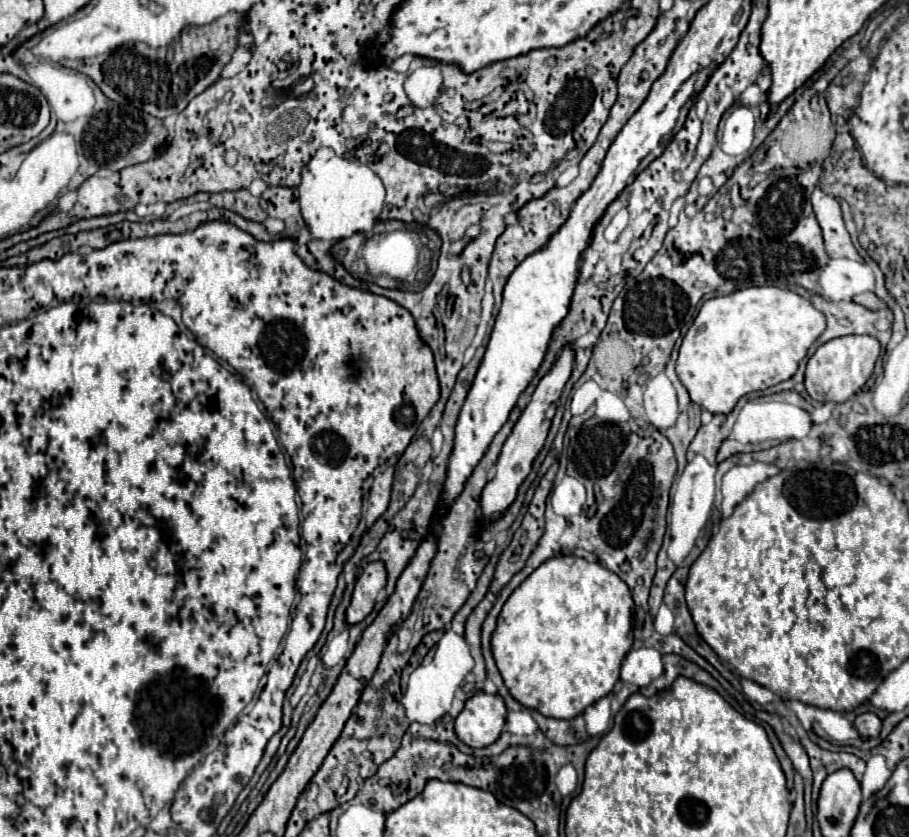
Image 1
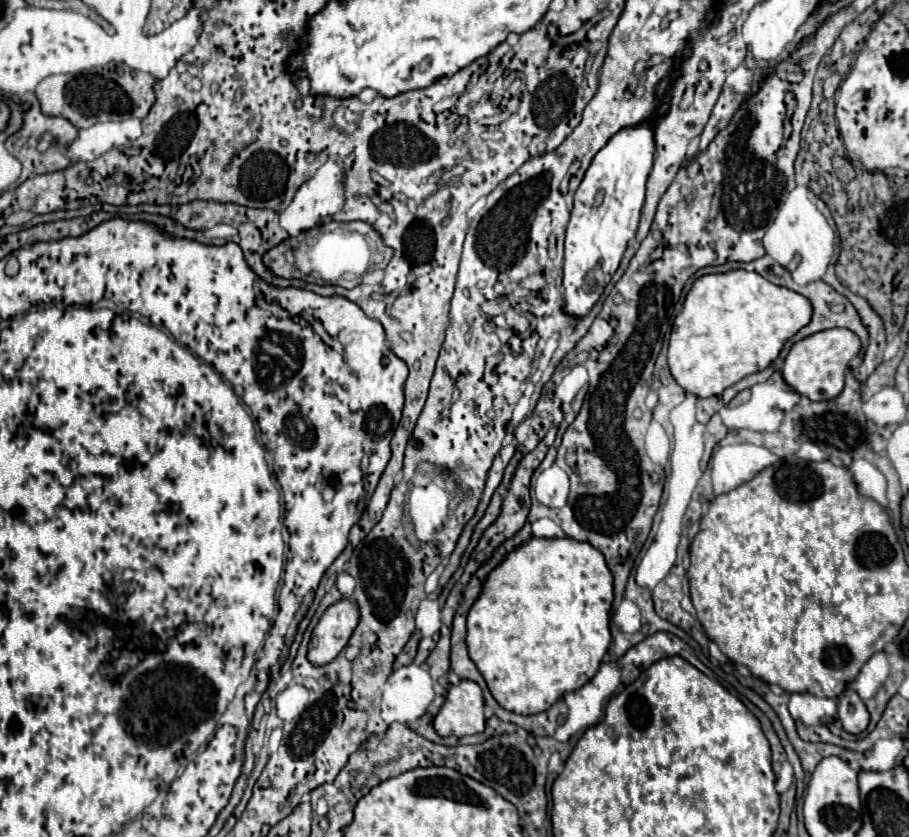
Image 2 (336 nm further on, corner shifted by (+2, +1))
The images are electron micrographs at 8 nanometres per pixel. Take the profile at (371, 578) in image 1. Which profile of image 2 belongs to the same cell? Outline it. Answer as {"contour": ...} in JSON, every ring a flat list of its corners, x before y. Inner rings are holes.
{"contour":[[340,599,338,603,330,605,312,633,308,659,314,665,330,663,346,647,358,621,360,609,356,601]]}

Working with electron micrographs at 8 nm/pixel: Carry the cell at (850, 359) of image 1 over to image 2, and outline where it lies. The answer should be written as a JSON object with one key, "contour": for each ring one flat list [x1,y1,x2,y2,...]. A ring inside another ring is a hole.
{"contour":[[826,329,826,333,814,333,814,337,806,337,792,345,782,367,782,377,794,391,812,401,834,399,842,393,848,365,860,349,860,339,856,333,850,333,850,329]]}

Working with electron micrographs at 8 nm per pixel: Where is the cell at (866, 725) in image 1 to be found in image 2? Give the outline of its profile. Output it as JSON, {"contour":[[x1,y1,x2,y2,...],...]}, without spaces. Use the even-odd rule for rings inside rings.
{"contour":[[846,689,846,693,838,699,838,717,848,733,862,733,870,721,864,701,852,689]]}

